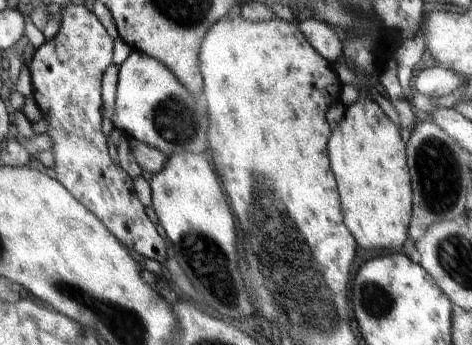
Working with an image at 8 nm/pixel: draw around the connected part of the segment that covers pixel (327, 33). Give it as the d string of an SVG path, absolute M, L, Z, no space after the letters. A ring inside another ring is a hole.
M307 16L303 21L299 21L298 25L299 30L301 30L303 36L305 36L305 40L308 40L309 44L311 44L325 60L335 64L342 56L342 42L329 24Z

